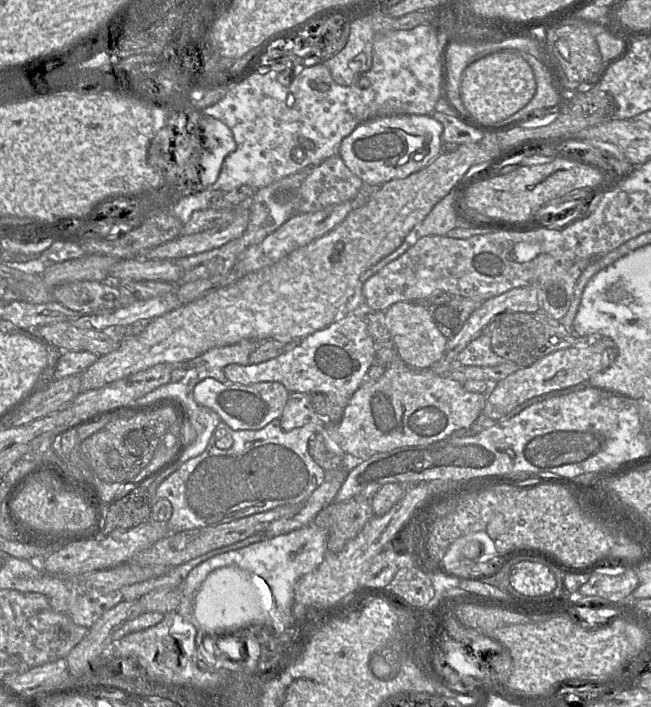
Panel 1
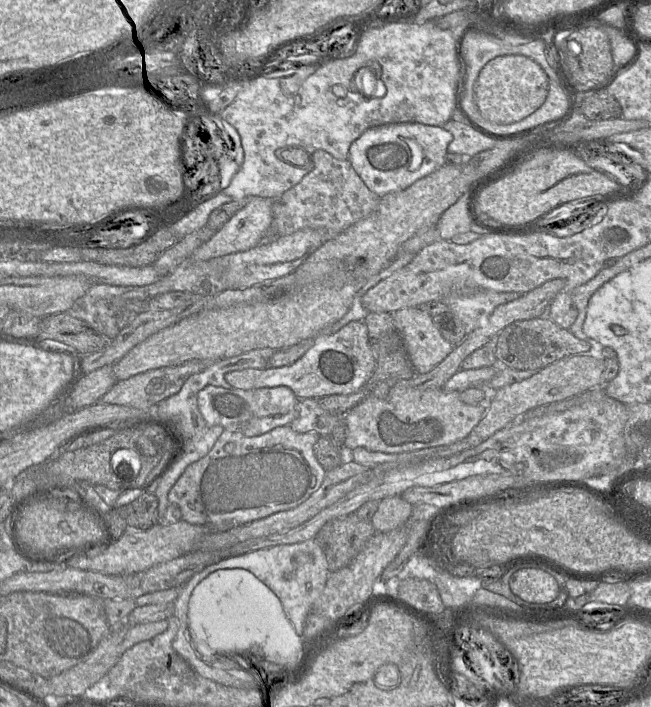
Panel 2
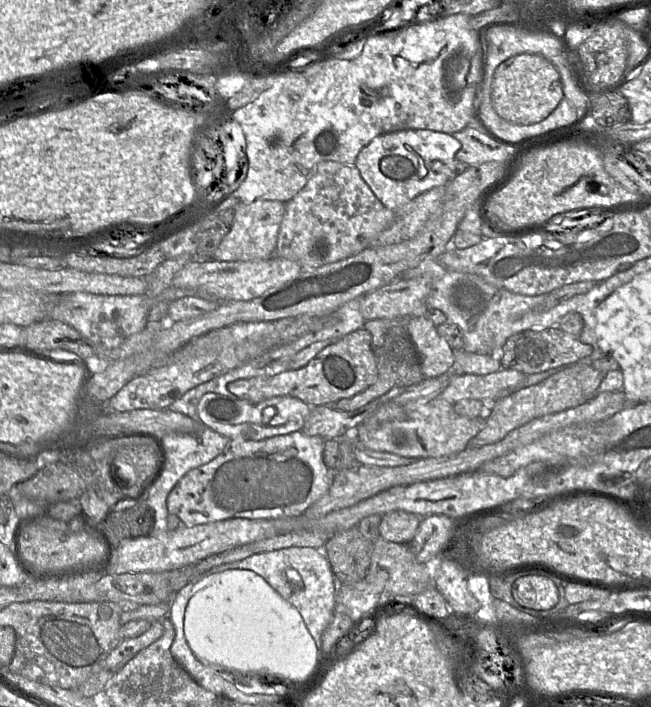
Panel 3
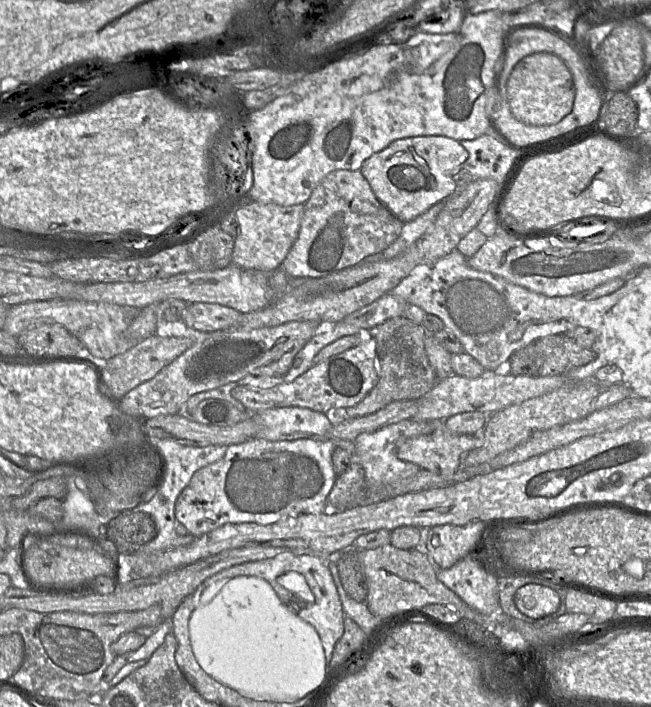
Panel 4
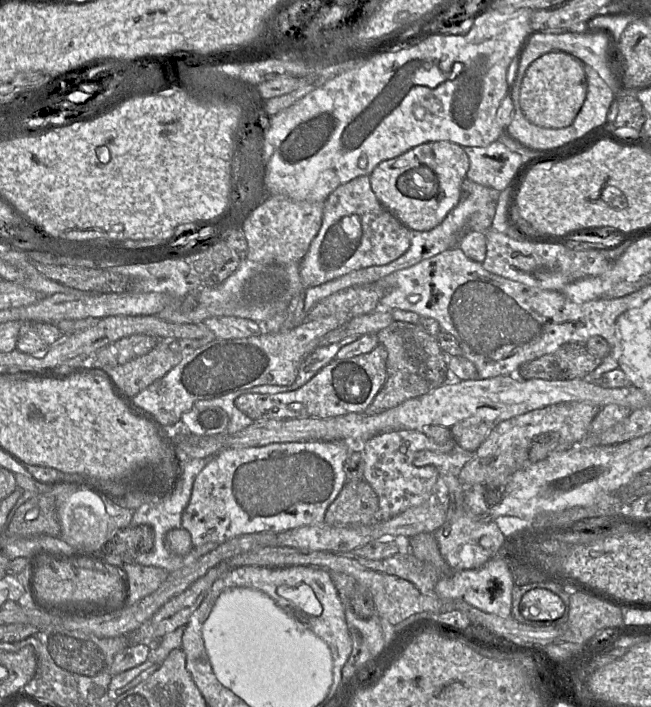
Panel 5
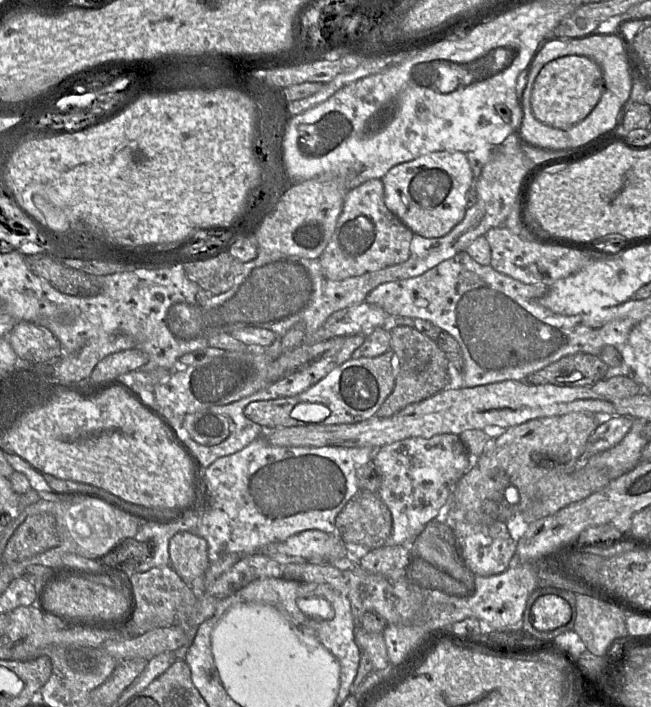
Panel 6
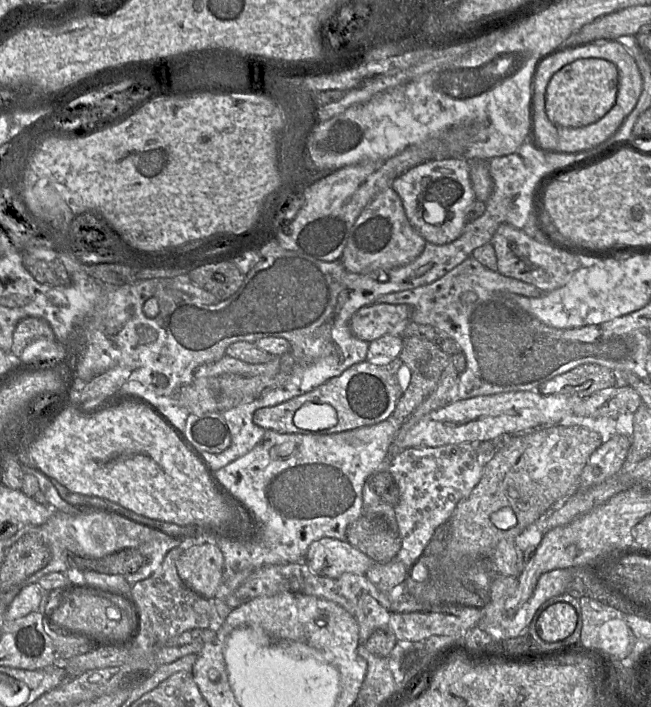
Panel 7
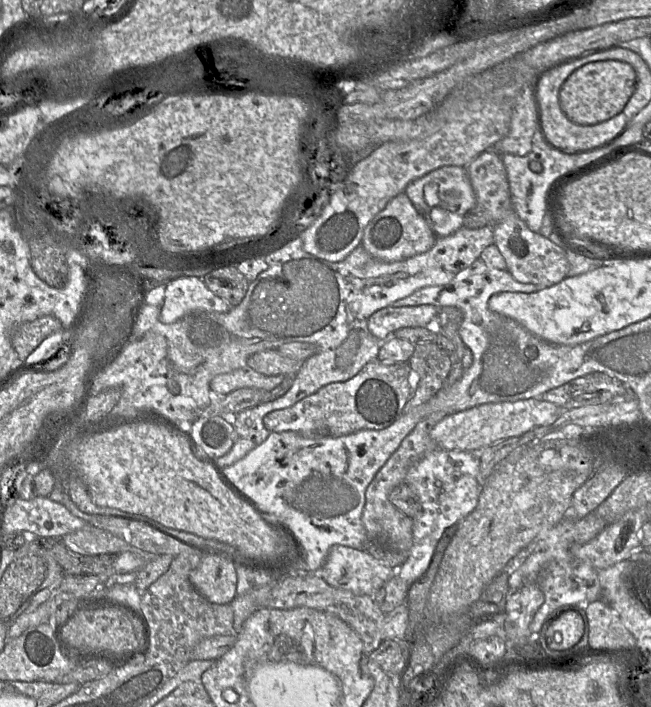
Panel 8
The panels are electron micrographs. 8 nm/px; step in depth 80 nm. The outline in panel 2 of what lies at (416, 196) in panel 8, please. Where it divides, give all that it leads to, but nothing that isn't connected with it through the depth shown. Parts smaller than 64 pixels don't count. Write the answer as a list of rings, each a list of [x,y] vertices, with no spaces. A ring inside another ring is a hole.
[[[417,122],[374,126],[351,145],[348,161],[365,185],[379,197],[401,191],[446,164],[452,134],[444,126]]]

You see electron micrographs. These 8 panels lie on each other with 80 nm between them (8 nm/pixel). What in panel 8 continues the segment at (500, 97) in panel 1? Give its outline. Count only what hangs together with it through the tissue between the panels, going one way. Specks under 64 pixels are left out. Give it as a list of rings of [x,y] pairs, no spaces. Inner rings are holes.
[[[595,61],[575,70],[564,82],[559,92],[559,104],[573,123],[590,126],[607,121],[621,113],[634,93],[634,69],[619,61]]]

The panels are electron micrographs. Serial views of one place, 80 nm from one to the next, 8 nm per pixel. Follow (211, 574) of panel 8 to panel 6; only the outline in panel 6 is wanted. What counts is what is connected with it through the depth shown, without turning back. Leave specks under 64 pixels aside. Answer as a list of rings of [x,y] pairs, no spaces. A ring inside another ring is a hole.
[[[178,532],[170,539],[169,556],[174,570],[199,598],[210,565],[206,540],[190,532]]]

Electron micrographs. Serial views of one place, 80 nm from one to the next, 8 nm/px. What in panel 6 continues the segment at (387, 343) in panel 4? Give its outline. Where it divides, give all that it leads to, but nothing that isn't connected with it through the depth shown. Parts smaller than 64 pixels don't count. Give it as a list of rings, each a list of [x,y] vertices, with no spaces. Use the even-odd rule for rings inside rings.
[[[390,322],[390,350],[395,354],[399,371],[395,386],[375,416],[390,417],[410,404],[422,401],[449,386],[449,356],[440,349],[436,340],[431,339],[412,326],[393,325]]]

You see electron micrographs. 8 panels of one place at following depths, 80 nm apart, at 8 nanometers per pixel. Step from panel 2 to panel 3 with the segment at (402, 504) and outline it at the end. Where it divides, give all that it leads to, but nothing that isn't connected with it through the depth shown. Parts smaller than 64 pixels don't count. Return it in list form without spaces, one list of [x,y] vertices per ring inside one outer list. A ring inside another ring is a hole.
[[[392,511],[381,515],[380,538],[385,541],[409,545],[415,536],[420,518],[406,511]]]

